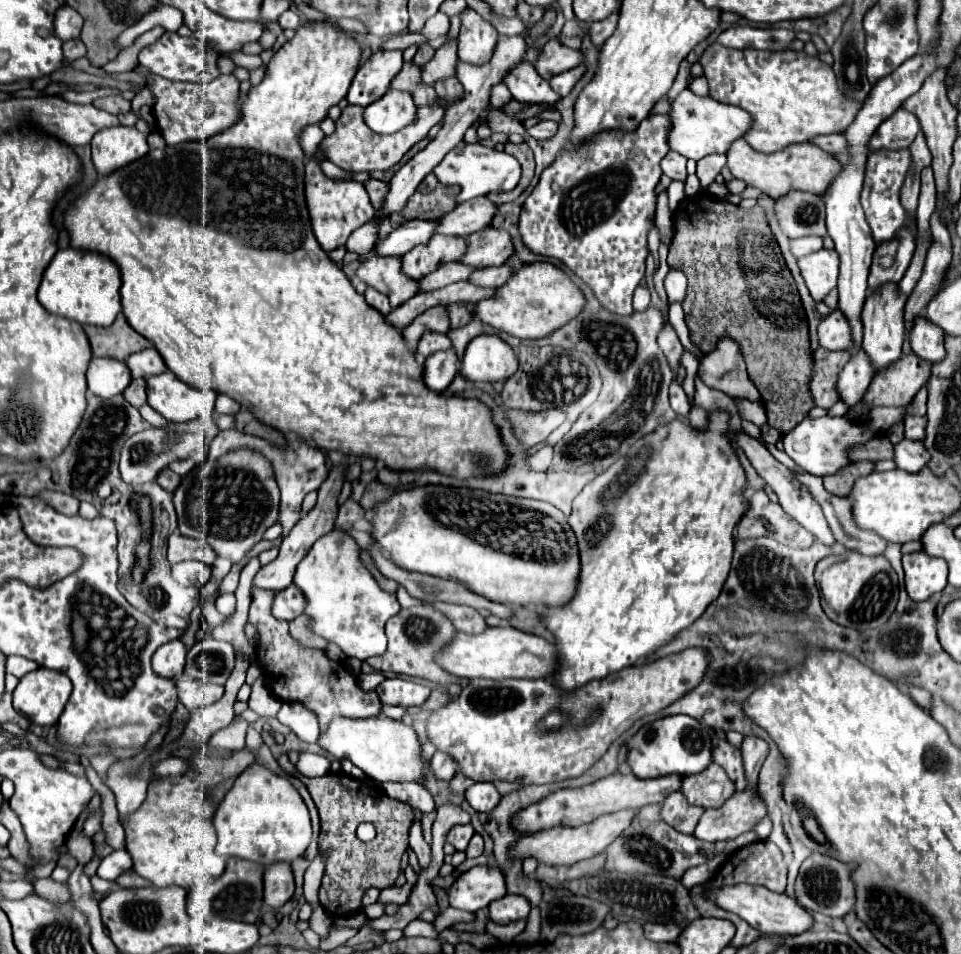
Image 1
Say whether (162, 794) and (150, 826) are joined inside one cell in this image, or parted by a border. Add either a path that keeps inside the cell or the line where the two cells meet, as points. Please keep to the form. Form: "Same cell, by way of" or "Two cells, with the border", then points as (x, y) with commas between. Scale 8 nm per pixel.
Same cell, by way of (167, 813)

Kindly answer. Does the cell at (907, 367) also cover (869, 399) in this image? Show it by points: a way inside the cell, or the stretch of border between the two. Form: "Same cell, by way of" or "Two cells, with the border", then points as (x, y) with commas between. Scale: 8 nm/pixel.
Same cell, by way of (877, 396), (869, 398)

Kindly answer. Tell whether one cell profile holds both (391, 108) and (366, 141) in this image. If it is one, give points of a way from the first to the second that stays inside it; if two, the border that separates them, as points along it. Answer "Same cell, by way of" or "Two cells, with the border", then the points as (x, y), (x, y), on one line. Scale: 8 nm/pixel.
Two cells, with the border (364, 108), (364, 122), (370, 127), (370, 130), (376, 132), (376, 134), (388, 135), (398, 132), (398, 130), (405, 128), (415, 120), (417, 105)

